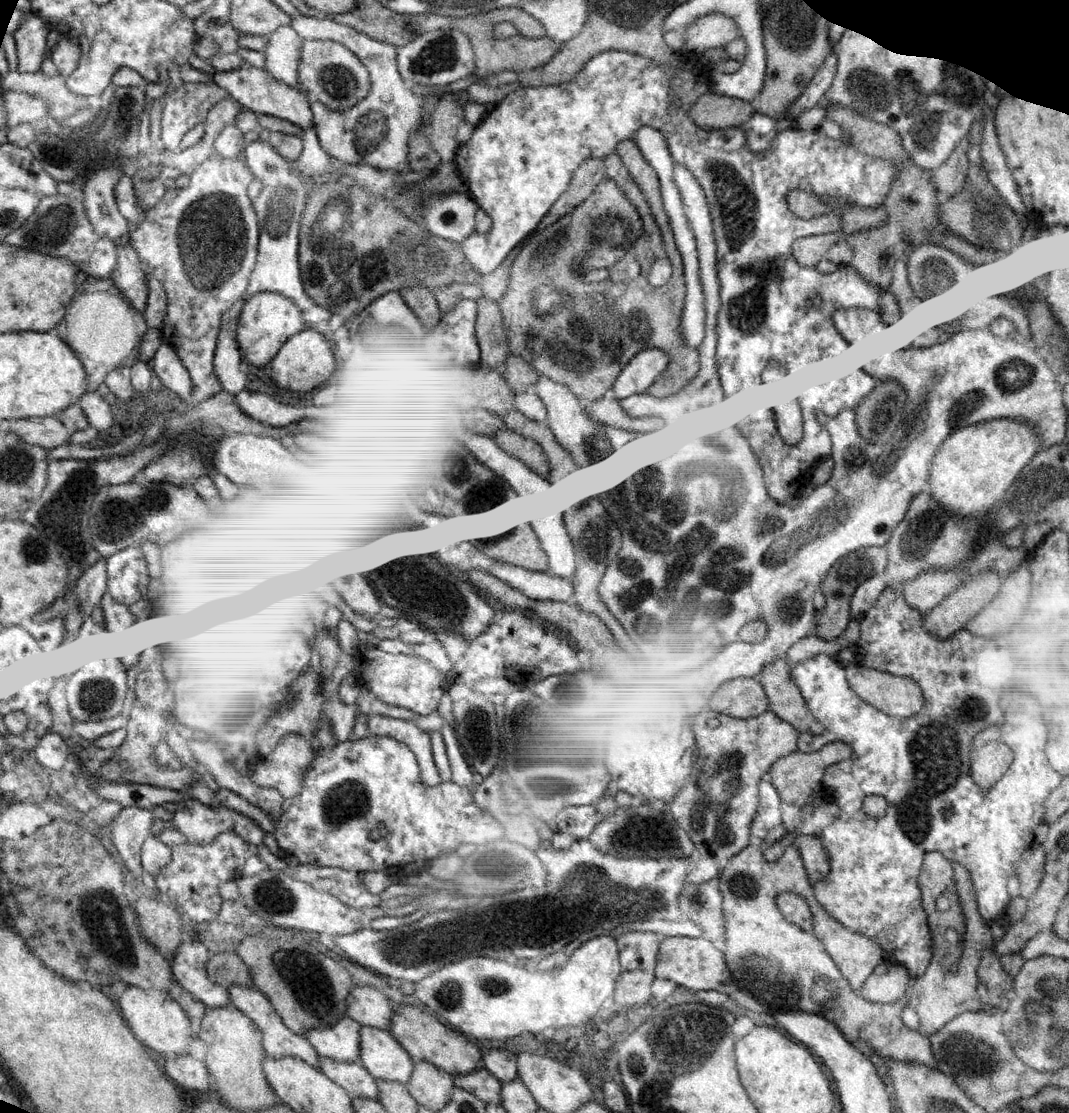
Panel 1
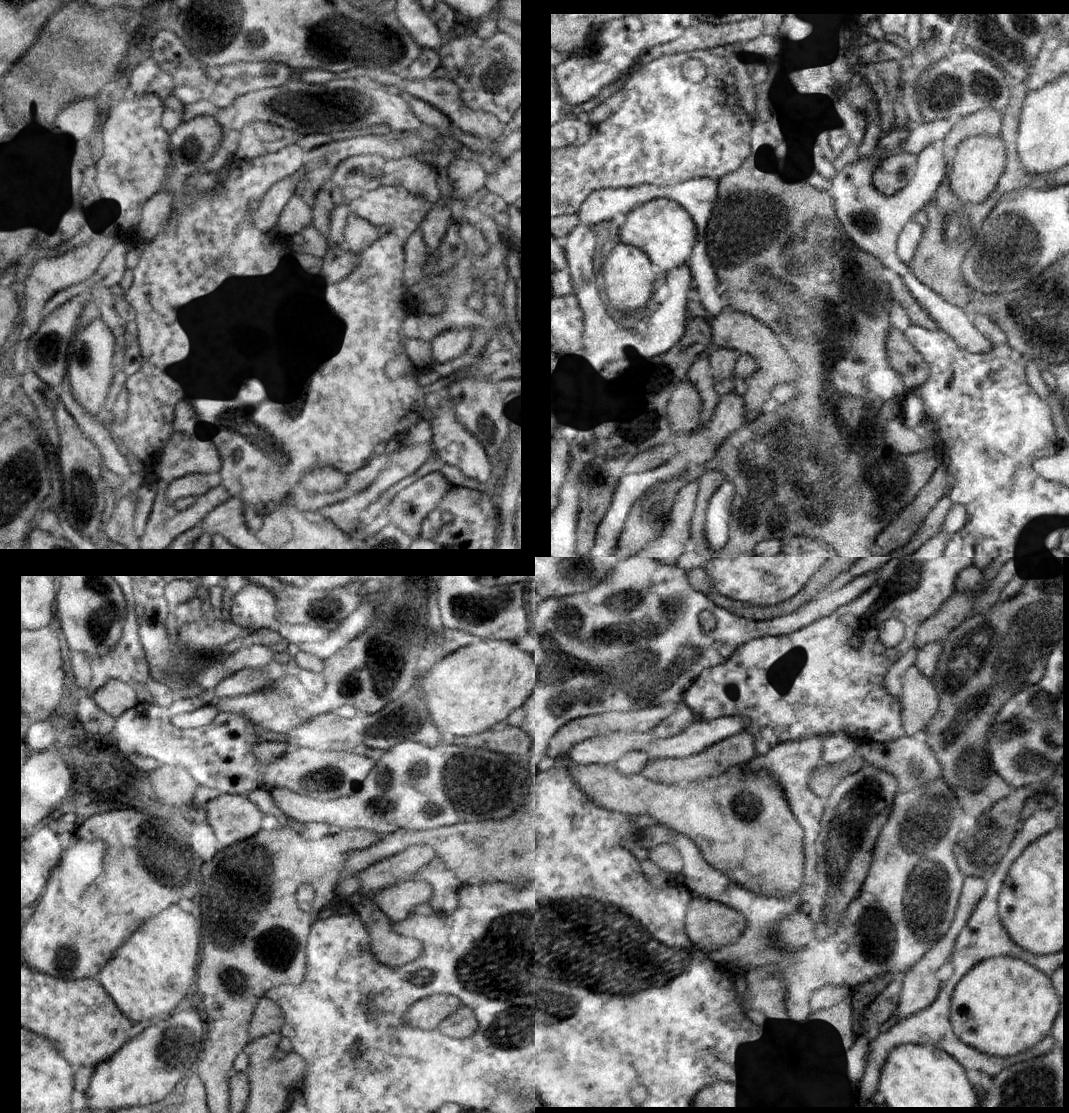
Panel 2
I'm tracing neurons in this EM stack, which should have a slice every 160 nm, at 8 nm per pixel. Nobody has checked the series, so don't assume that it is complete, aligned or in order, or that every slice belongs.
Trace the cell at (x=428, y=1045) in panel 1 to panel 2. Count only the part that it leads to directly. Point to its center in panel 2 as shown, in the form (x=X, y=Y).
(x=35, y=677)

